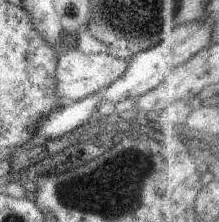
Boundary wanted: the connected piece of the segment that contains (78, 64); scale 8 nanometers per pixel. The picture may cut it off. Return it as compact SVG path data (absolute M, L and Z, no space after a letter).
M69 49L59 53L56 89L60 96L61 106L94 95L105 87L112 85L128 69L130 60L131 58L120 59L109 53L84 54L77 49Z

